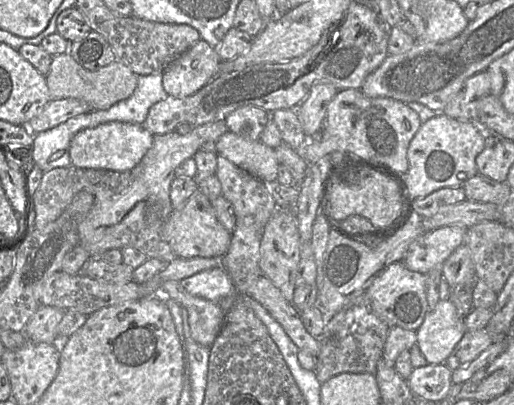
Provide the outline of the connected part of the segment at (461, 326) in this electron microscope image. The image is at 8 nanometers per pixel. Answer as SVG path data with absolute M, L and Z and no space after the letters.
M439 300L434 309L429 309L416 331L416 345L429 364L443 364L457 343L466 333L464 317L461 317L450 300Z

